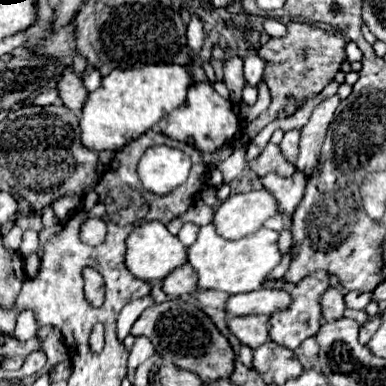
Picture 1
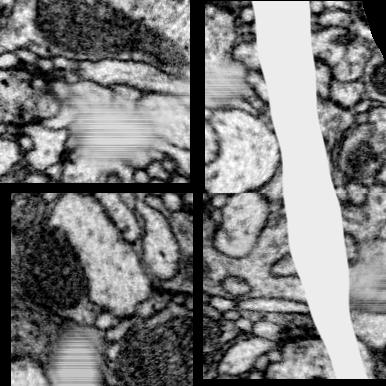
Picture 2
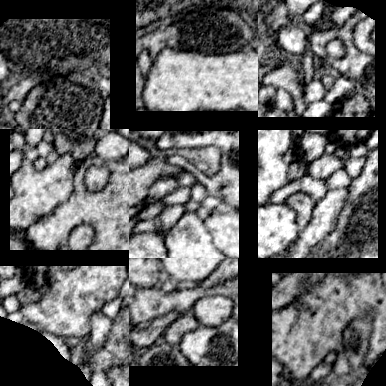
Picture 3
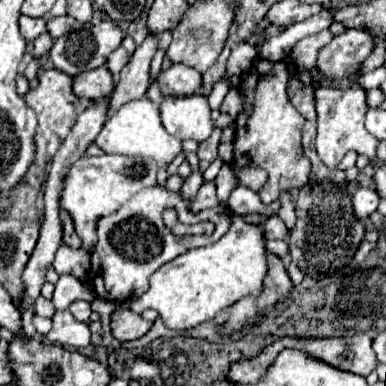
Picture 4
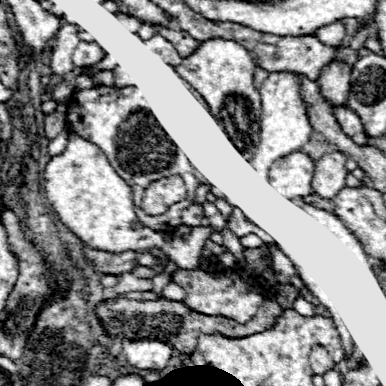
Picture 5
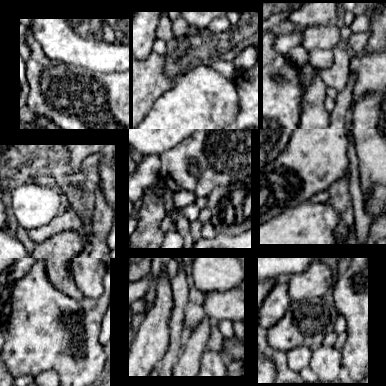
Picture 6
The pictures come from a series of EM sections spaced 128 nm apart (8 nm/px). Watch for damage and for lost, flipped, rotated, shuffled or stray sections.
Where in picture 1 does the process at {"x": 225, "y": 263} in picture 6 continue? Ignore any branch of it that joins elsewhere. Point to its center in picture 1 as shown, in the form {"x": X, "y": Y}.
{"x": 152, "y": 256}

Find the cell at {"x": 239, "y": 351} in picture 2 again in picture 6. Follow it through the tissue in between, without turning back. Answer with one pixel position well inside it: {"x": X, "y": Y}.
{"x": 33, "y": 205}

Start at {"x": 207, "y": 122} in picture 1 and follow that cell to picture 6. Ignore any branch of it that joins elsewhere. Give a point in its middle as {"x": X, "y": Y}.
{"x": 241, "y": 134}

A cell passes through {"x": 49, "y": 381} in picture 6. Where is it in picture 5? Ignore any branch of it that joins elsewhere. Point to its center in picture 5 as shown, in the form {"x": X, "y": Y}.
{"x": 320, "y": 361}

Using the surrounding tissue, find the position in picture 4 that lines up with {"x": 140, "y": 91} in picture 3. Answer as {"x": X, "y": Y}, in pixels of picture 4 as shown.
{"x": 279, "y": 249}

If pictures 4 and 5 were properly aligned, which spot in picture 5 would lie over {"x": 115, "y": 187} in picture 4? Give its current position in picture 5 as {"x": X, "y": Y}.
{"x": 224, "y": 106}

